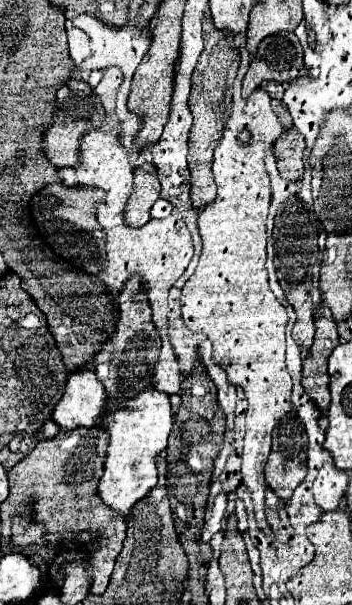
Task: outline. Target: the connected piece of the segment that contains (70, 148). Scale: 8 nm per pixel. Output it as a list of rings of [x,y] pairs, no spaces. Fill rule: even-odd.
[[[70,79],[56,95],[56,117],[46,131],[44,137],[44,153],[52,165],[60,167],[76,167],[80,165],[80,137],[94,129],[100,129],[104,123],[104,107],[94,93],[88,93],[88,85],[82,81]],[[90,95],[90,97],[88,97]]]

